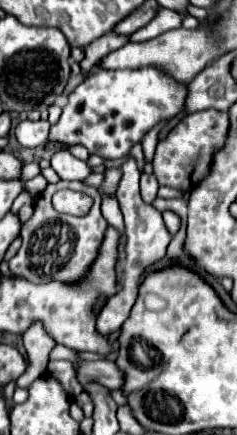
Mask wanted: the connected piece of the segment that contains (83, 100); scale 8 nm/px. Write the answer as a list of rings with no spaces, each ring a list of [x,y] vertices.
[[[152,66],[140,70],[98,70],[92,76],[88,76],[82,84],[78,84],[74,92],[68,96],[58,124],[54,124],[50,130],[50,138],[62,140],[64,144],[82,144],[88,148],[90,154],[98,154],[102,158],[124,158],[130,152],[130,148],[136,142],[140,142],[152,126],[156,126],[160,120],[178,116],[182,112],[184,98],[186,86],[170,80]]]

